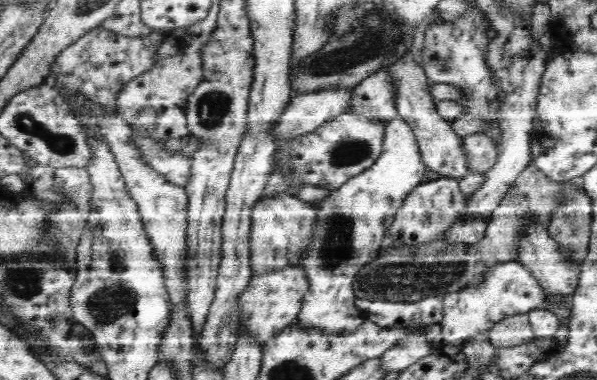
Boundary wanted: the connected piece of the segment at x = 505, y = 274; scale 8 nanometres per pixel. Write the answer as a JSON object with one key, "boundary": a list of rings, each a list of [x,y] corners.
{"boundary":[[[521,262],[502,263],[488,273],[480,288],[463,290],[442,297],[442,322],[439,324],[442,328],[442,341],[449,345],[462,344],[467,335],[489,333],[491,327],[501,319],[517,314],[529,314],[540,309],[547,299],[548,293],[540,281]]]}

